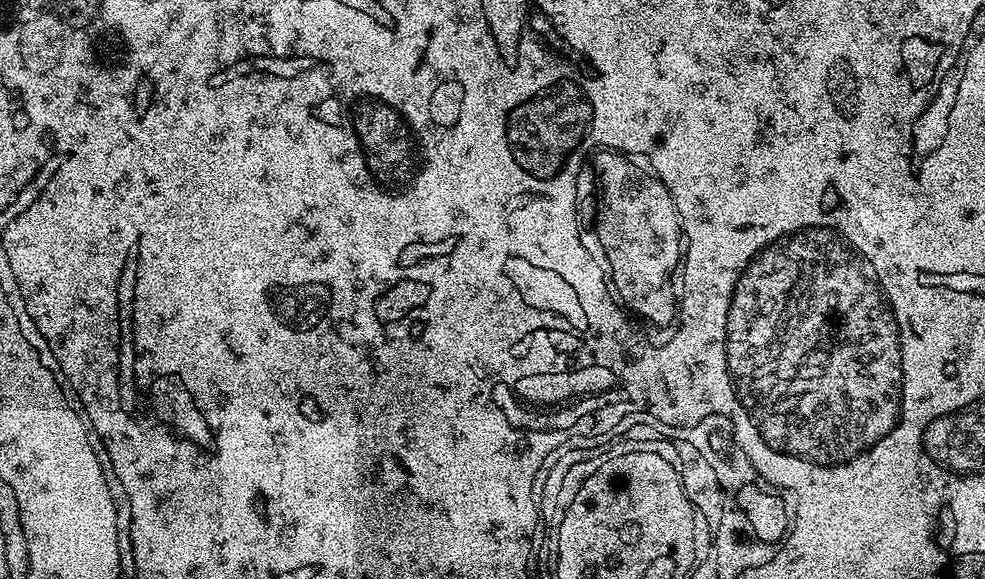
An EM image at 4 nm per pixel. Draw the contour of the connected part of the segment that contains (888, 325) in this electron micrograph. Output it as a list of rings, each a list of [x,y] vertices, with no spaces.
[[[803,228],[763,248],[752,259],[738,278],[732,295],[732,305],[726,318],[726,354],[728,373],[732,375],[732,385],[736,387],[736,408],[744,412],[744,420],[748,420],[748,424],[752,424],[752,432],[760,436],[760,444],[764,444],[768,452],[776,452],[776,456],[788,456],[788,460],[800,460],[800,464],[812,464],[812,468],[832,468],[853,460],[886,438],[900,419],[900,391],[904,381],[900,365],[900,327],[896,325],[892,307],[884,299],[874,270],[849,241],[836,235],[831,228]]]

